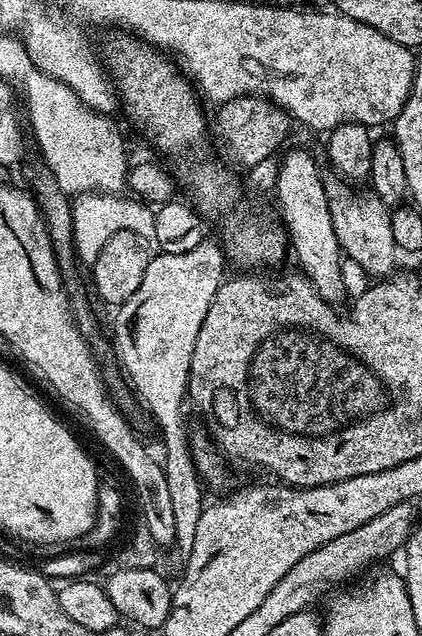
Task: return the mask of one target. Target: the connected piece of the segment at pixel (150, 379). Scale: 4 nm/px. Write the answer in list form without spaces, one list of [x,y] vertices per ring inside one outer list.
[[[206,238],[189,252],[158,253],[151,258],[137,292],[116,311],[115,338],[121,360],[163,436],[165,458],[162,466],[175,517],[175,540],[168,554],[170,564],[177,570],[184,569],[190,560],[196,525],[205,507],[203,482],[192,447],[189,448],[182,406],[188,397],[195,342],[207,310],[225,280],[225,266],[224,247],[212,238]]]

